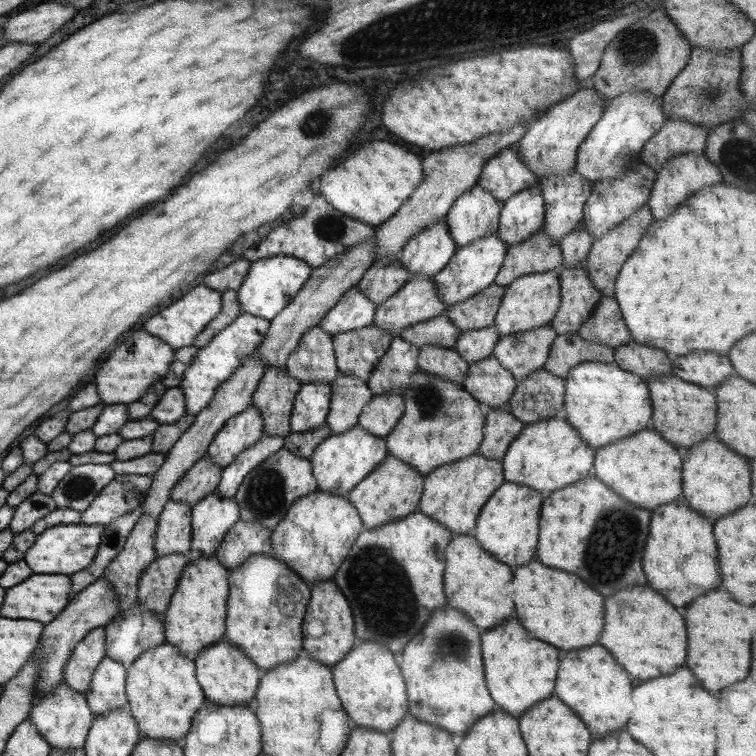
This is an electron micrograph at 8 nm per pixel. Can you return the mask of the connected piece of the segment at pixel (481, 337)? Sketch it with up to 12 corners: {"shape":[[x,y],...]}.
{"shape":[[495,325],[460,331],[455,351],[467,364],[493,354]]}

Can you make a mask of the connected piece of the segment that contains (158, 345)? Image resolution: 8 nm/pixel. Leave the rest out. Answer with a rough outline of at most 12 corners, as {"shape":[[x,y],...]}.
{"shape":[[133,332],[95,372],[102,403],[129,404],[160,381],[173,349]]}

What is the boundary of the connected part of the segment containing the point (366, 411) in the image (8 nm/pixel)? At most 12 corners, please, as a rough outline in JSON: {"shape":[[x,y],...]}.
{"shape":[[402,395],[365,403],[357,425],[385,438],[403,413]]}

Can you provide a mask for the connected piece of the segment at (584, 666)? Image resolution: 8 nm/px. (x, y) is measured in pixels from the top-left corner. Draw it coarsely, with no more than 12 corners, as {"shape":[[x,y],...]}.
{"shape":[[603,646],[565,652],[555,694],[591,736],[625,728],[627,672]]}

